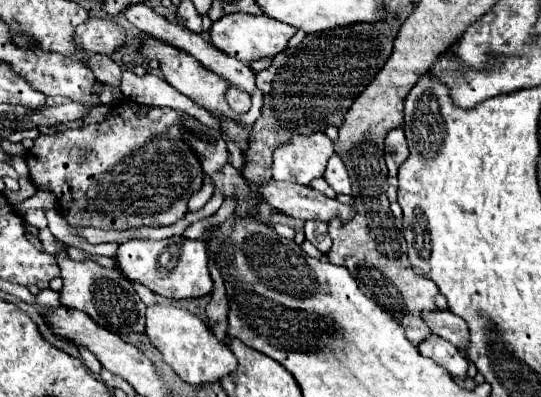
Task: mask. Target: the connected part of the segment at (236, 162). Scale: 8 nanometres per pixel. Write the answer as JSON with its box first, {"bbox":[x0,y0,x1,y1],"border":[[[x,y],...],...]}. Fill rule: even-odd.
{"bbox":[224,137,244,169],"border":[[[224,137],[224,141],[226,141],[228,151],[230,151],[230,163],[232,163],[232,167],[242,169],[242,165],[244,165],[244,157],[242,157],[240,149],[238,149],[238,147],[236,147],[236,143],[234,143],[234,141],[230,141],[228,137]]]}

